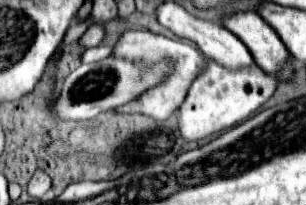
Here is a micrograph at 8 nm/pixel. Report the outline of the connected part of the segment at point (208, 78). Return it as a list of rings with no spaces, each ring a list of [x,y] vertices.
[[[206,58],[204,70],[194,78],[192,86],[188,88],[188,94],[180,106],[178,112],[178,126],[180,134],[190,140],[202,140],[206,136],[218,134],[222,130],[228,130],[246,118],[250,118],[276,90],[280,78],[274,74],[266,74],[260,66],[252,64],[248,68],[240,70],[226,70],[226,66],[220,66],[218,62]]]

